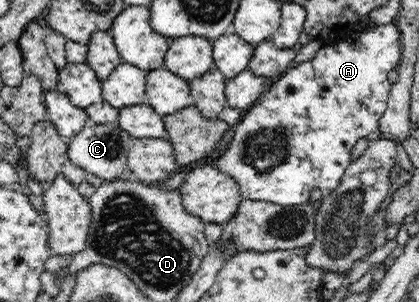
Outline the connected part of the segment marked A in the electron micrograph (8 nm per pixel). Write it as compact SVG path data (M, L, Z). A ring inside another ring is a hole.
M392 21L391 23L377 25L371 29L362 31L357 35L355 40L350 40L350 44L351 48L342 48L342 50L336 50L336 48L330 46L322 47L316 56L308 60L308 62L300 62L300 64L292 65L286 73L282 74L278 82L274 82L270 86L270 90L264 93L264 96L260 98L256 106L252 106L250 110L244 112L244 116L239 121L239 124L233 126L230 145L224 154L214 163L223 174L237 181L242 199L260 200L282 206L294 206L310 202L310 193L313 188L321 189L322 192L332 192L341 184L347 170L346 168L350 166L350 154L352 154L354 144L360 138L368 138L369 136L376 136L378 134L378 125L386 111L388 96L392 86L389 82L388 74L392 70L397 69L401 59L402 46L400 31L396 23Z

